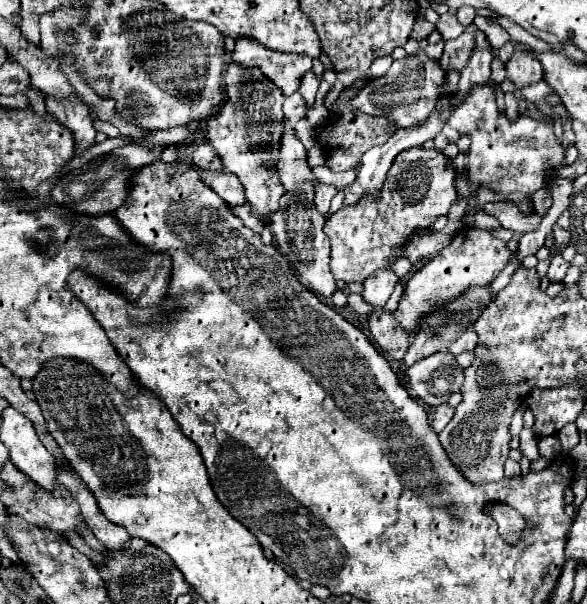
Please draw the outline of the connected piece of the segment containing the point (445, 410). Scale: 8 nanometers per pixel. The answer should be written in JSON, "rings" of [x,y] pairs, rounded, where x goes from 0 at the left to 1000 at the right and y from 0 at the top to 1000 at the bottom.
{"rings":[[[750,669],[750,672],[743,675],[743,682],[739,682],[736,709],[739,709],[743,715],[750,715],[750,712],[770,695],[770,689],[773,689],[773,675],[770,675],[767,669]]]}

